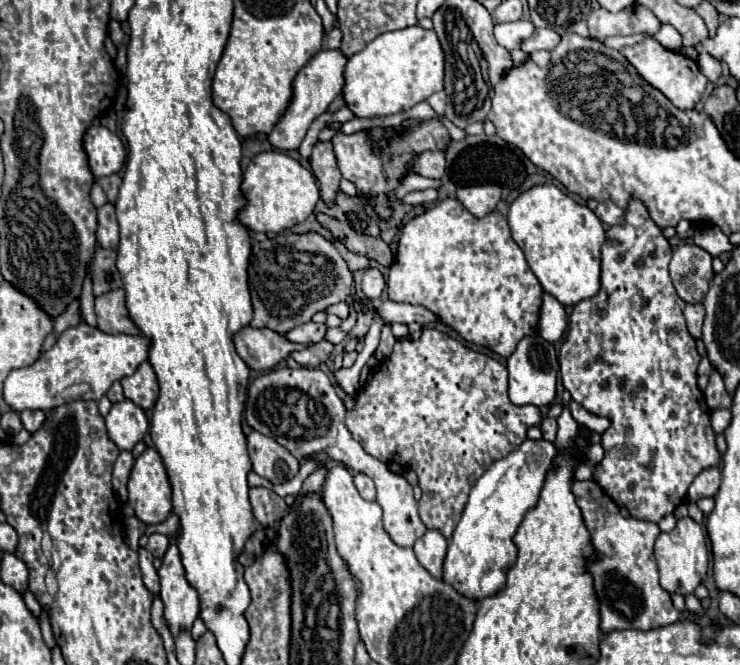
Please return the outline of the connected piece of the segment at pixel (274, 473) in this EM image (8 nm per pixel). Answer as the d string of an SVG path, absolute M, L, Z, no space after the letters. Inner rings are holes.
M251 431L247 435L247 449L253 471L273 485L291 481L299 473L299 461L271 437Z

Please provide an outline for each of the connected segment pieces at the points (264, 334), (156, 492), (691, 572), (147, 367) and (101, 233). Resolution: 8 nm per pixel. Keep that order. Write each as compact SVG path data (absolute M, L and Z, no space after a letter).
M243 327L233 335L235 349L239 357L247 363L249 369L265 371L277 365L279 361L287 359L291 351L303 349L301 345L295 345L287 341L283 335L273 333L271 329L253 329Z
M145 449L133 465L129 477L129 505L145 525L163 523L171 509L171 485L165 473L161 455L155 449Z
M691 517L679 519L675 529L669 533L659 533L655 541L655 559L659 567L661 587L669 593L687 595L693 593L695 587L703 581L709 567L709 551L705 543L705 535L699 523L695 523Z
M149 361L141 363L133 375L123 377L121 385L123 385L125 397L131 399L141 409L151 409L155 405L155 399L159 395L159 385Z
M105 203L99 213L99 229L97 229L97 241L103 249L117 249L119 247L119 225L115 219L115 207L111 203Z

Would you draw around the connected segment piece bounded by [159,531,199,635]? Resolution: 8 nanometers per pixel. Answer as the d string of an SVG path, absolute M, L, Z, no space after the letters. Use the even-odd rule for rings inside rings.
M179 531L171 537L169 549L163 557L163 565L159 569L165 619L173 635L177 635L181 627L191 629L193 621L199 615L197 589L193 589L185 577L185 569L181 565L181 555L177 549L177 535Z

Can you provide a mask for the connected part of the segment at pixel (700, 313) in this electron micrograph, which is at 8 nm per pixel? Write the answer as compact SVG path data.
M695 303L695 305L687 305L685 307L685 319L687 319L687 329L689 333L699 339L701 337L701 325L703 325L703 319L705 319L705 309L701 303Z

